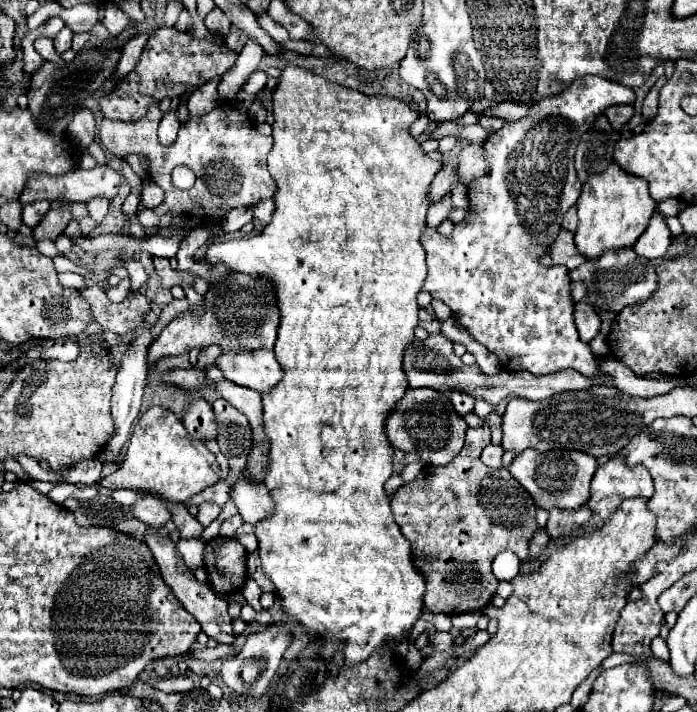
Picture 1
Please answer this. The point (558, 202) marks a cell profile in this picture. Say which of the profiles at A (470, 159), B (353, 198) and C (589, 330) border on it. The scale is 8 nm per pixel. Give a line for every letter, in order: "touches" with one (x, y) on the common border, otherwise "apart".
A: touches (484, 169)
B: touches (424, 257)
C: touches (576, 327)

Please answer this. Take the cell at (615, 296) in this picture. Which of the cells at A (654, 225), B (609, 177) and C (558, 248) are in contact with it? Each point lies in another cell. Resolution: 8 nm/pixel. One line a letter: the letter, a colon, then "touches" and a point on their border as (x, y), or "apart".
A: touches (640, 255)
B: touches (608, 251)
C: touches (578, 265)

